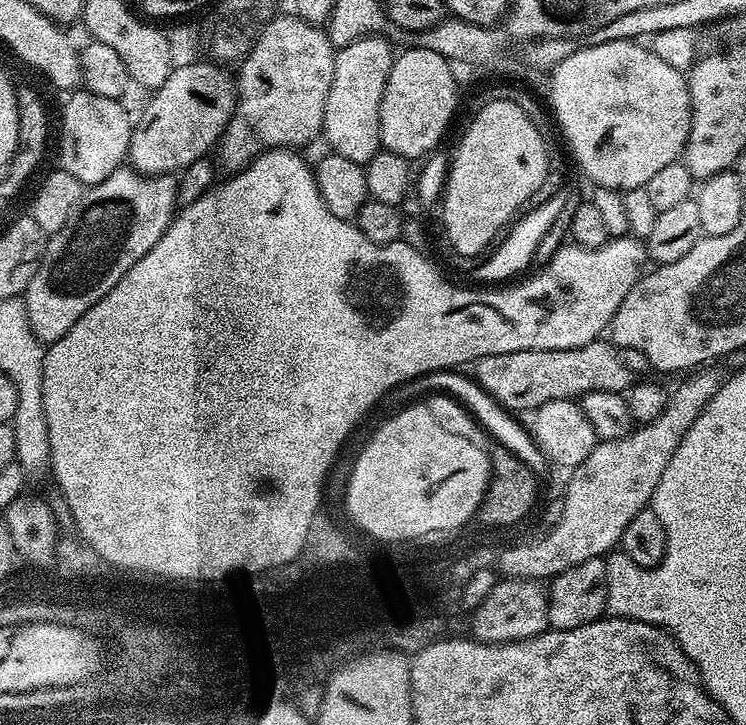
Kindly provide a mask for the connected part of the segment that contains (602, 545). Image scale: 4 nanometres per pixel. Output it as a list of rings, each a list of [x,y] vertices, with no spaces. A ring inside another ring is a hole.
[[[708,370],[693,371],[685,384],[671,389],[666,410],[654,422],[637,427],[617,440],[599,441],[594,451],[577,468],[571,469],[560,521],[537,544],[501,551],[498,556],[501,577],[548,582],[558,573],[570,570],[570,566],[578,566],[578,562],[608,556],[619,545],[626,526],[630,526],[630,518],[651,505],[658,482],[666,466],[678,455],[690,426],[694,426],[702,410],[718,394],[722,376],[704,371]]]

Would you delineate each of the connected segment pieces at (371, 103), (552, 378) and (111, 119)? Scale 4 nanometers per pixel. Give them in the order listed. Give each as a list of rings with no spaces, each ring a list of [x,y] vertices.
[[[369,34],[350,42],[350,46],[339,49],[334,62],[334,82],[330,82],[330,95],[326,98],[326,114],[324,115],[323,139],[328,139],[328,148],[333,153],[350,158],[361,165],[374,158],[376,152],[381,151],[380,142],[380,107],[382,94],[386,90],[386,78],[390,78],[394,51],[380,34]]]
[[[603,339],[574,350],[514,350],[510,354],[490,354],[475,361],[475,368],[476,383],[501,408],[513,413],[531,413],[546,402],[576,400],[594,390],[624,394],[634,383],[634,374],[626,370],[619,351]]]
[[[76,90],[64,104],[64,113],[60,116],[60,164],[65,172],[74,174],[78,182],[91,186],[110,178],[128,159],[128,147],[132,137],[133,117],[128,117],[128,112],[123,108],[120,100],[102,98],[98,94],[87,90]]]

